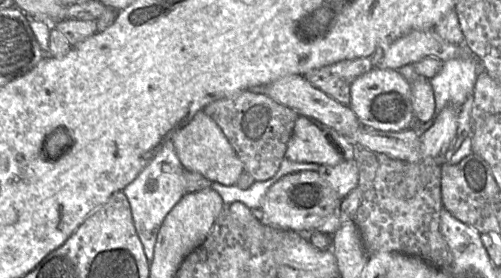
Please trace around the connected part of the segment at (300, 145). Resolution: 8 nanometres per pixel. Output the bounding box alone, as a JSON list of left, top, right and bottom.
[285,116,344,166]

